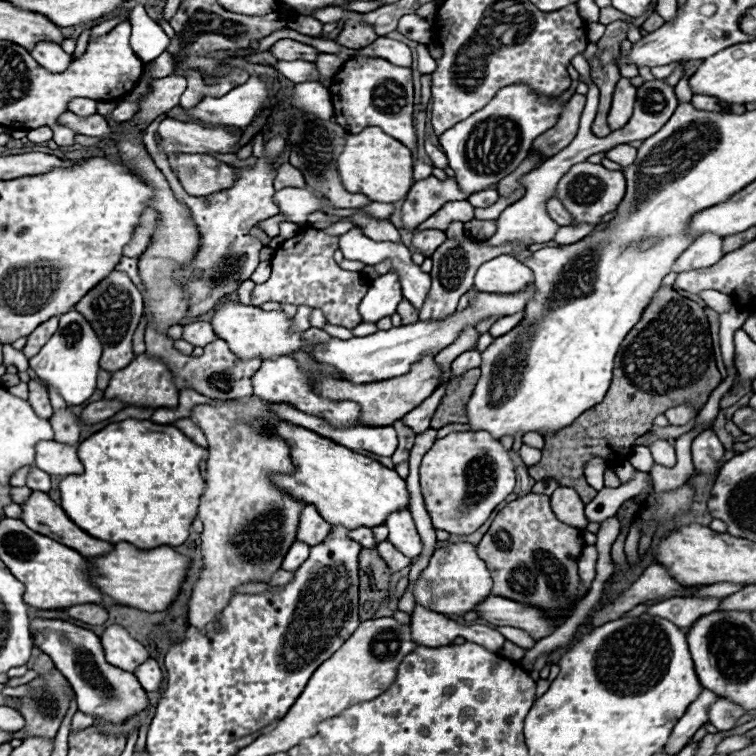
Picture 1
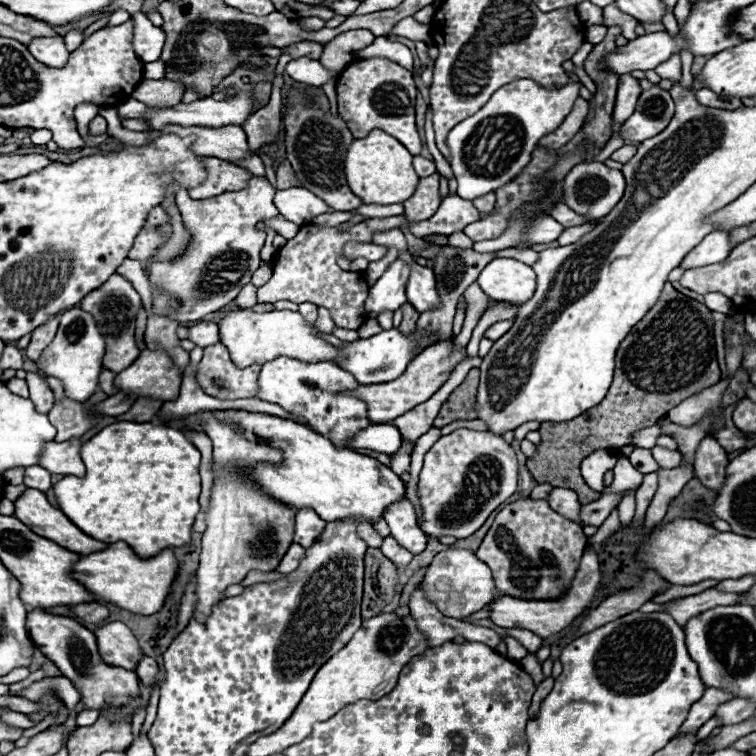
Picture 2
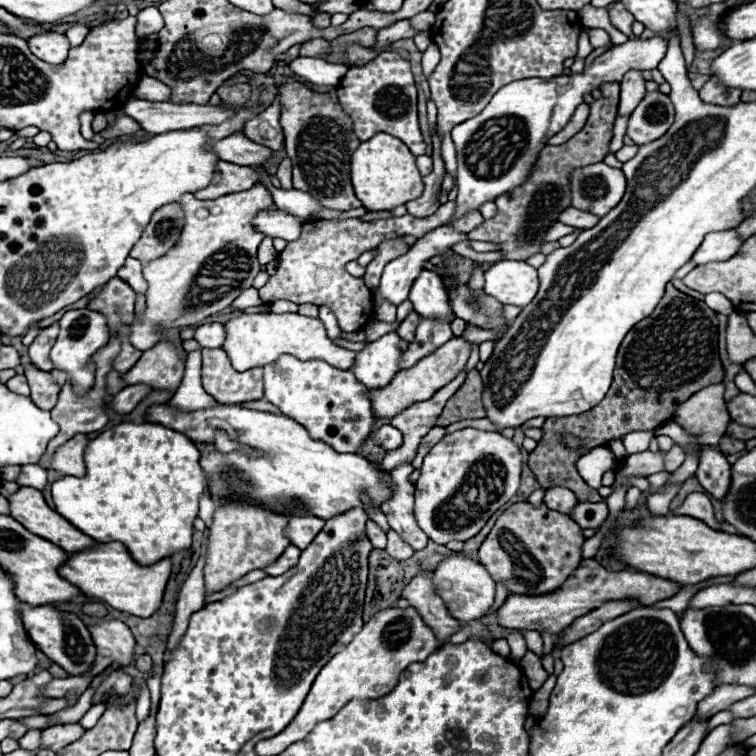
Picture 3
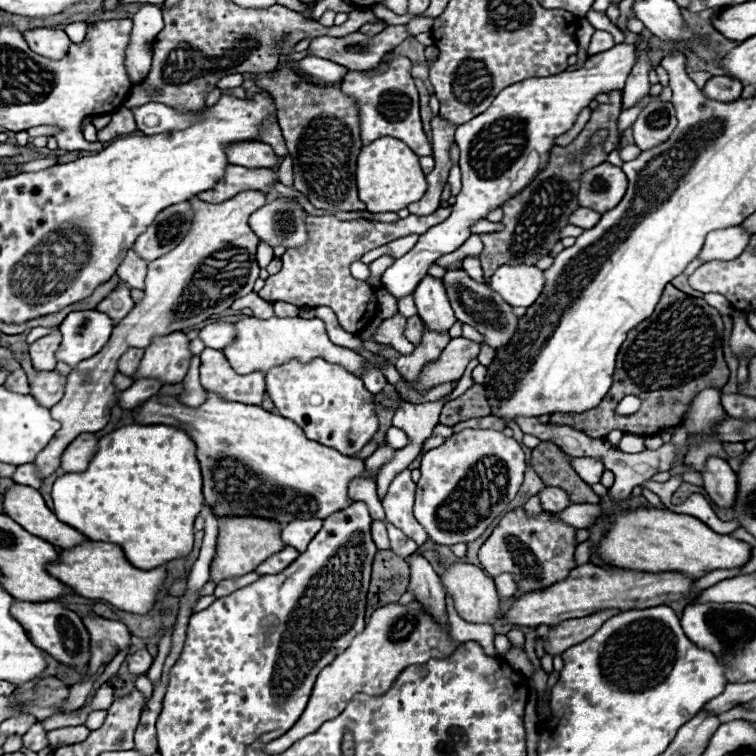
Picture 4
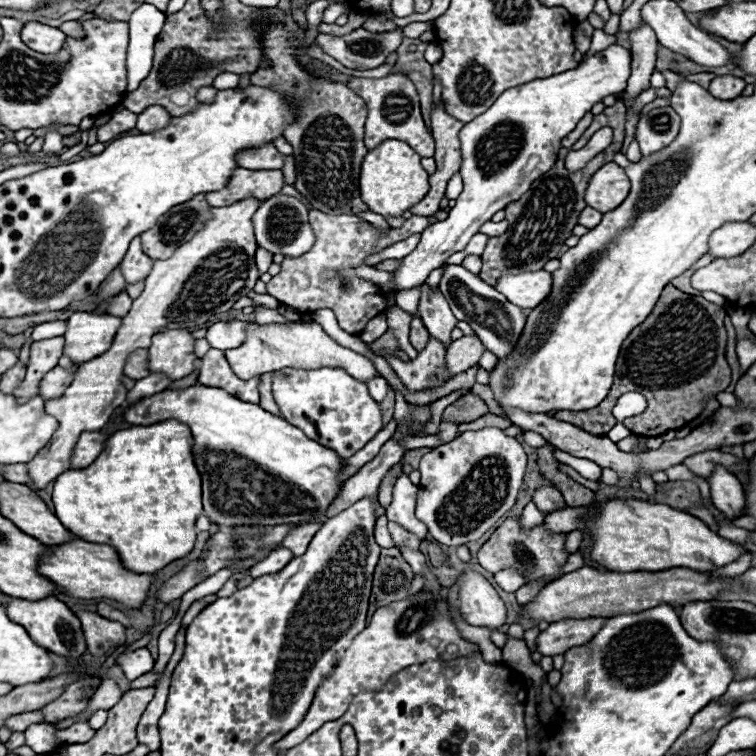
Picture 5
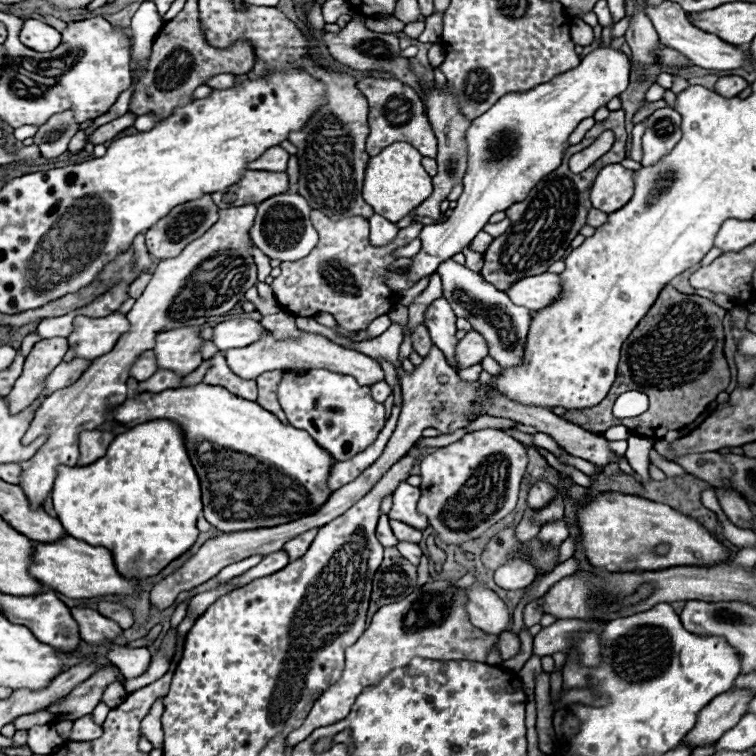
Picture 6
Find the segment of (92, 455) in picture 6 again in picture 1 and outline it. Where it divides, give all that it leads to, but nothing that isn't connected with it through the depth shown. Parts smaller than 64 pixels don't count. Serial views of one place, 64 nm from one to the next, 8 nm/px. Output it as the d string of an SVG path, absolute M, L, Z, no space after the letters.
M40 440L36 444L34 466L52 476L68 476L84 472L84 466L76 456L76 448L60 444L56 440Z

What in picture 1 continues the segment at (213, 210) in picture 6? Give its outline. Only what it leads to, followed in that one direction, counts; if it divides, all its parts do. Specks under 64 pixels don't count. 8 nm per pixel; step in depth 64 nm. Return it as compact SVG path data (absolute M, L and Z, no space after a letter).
M146 208L142 212L142 216L140 216L138 226L134 228L132 240L124 246L122 254L128 256L128 258L138 258L146 250L146 246L148 246L148 242L152 238L152 232L156 228L156 222L158 222L158 214L152 208Z

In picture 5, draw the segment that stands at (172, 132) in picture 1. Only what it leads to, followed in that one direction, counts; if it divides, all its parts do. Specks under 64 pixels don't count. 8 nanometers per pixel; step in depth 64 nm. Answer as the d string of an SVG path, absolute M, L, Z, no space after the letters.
M264 144L258 148L242 150L236 154L236 162L242 168L264 168L264 170L280 170L284 166L284 156L272 146Z

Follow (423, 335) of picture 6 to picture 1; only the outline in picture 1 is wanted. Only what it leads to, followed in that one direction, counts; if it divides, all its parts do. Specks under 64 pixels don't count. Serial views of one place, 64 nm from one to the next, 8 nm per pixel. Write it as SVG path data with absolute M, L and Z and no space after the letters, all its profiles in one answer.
M402 300L402 302L398 304L398 310L396 310L396 312L400 314L400 318L402 318L404 324L414 324L414 322L418 320L418 310L416 310L408 300Z

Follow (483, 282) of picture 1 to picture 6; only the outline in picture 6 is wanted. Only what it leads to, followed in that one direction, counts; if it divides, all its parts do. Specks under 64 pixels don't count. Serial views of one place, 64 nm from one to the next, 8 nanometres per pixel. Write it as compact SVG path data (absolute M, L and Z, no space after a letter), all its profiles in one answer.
M550 272L526 276L524 280L516 280L516 284L510 284L506 294L514 304L526 306L528 310L538 310L548 306L560 294L560 278L558 274Z

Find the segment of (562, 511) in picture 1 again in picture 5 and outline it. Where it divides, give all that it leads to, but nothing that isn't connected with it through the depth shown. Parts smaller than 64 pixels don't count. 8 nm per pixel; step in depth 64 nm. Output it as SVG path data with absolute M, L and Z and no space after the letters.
M540 486L540 488L534 492L534 498L532 498L532 500L534 500L536 506L538 506L542 512L546 512L546 514L550 514L550 512L560 510L560 508L566 506L566 502L564 502L564 498L562 498L562 492L560 492L558 488L554 488L554 486Z

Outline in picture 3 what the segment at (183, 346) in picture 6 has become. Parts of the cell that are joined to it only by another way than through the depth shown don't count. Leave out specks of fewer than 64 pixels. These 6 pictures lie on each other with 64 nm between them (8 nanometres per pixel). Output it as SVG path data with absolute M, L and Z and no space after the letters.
M158 342L154 348L142 352L140 360L122 374L128 384L148 384L154 390L176 390L182 382L184 360L170 342Z

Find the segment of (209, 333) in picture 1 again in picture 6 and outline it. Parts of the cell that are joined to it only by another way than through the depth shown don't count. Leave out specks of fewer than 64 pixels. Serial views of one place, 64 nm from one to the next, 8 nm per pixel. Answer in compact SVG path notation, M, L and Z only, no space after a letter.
M234 318L234 320L226 320L226 322L220 322L214 326L212 342L224 352L228 348L244 348L244 346L256 342L264 332L266 332L266 328L262 328L260 322L256 322L256 320Z

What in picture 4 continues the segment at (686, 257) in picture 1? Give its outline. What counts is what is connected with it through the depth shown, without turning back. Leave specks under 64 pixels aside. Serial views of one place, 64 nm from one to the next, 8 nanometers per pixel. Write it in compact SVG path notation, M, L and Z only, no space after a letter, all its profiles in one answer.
M730 226L714 230L706 236L706 242L698 254L700 260L732 260L740 256L750 240L750 234L742 226Z

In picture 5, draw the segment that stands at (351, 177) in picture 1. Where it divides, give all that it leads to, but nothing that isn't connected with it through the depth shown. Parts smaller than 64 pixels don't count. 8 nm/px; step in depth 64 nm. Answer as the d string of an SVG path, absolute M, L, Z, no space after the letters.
M384 140L368 150L360 166L360 198L382 216L402 216L410 206L428 194L428 174L420 166L420 156L402 140Z

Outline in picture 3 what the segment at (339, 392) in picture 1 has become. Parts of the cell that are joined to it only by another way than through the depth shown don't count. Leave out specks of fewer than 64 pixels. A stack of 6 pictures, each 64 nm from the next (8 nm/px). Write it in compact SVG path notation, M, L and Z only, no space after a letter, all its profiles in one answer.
M452 338L446 344L442 344L440 348L436 348L436 352L430 352L428 356L424 356L416 366L400 370L398 376L388 386L368 390L366 396L372 402L374 418L392 418L392 416L396 416L396 412L404 412L404 408L408 408L408 404L428 400L434 392L438 392L444 384L448 384L448 380L452 380L466 366L468 356L470 356L470 342L466 342L462 338Z

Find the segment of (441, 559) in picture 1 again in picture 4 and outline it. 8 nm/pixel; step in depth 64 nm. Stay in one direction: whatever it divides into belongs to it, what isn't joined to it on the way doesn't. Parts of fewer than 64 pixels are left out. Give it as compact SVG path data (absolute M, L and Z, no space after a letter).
M454 562L440 576L446 596L452 596L460 618L476 624L492 624L502 618L494 580L482 568L466 562Z

